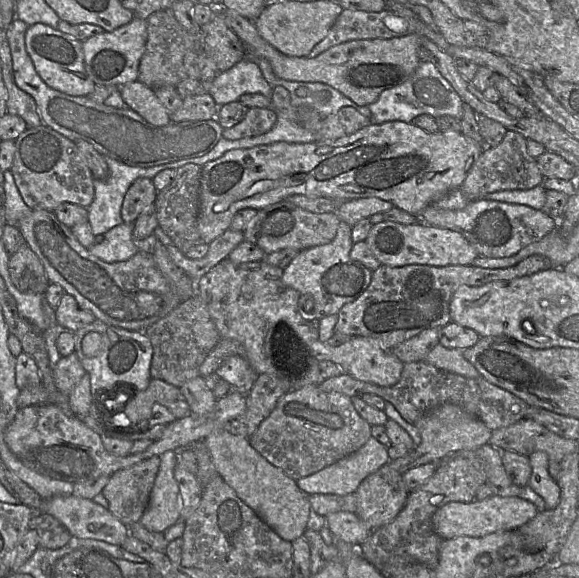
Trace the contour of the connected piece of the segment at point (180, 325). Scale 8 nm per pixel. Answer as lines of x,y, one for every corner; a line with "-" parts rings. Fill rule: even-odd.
198,293
182,301
167,316
149,326
145,330
145,335
149,338
153,349
150,376
178,388
199,376
201,364
221,338

